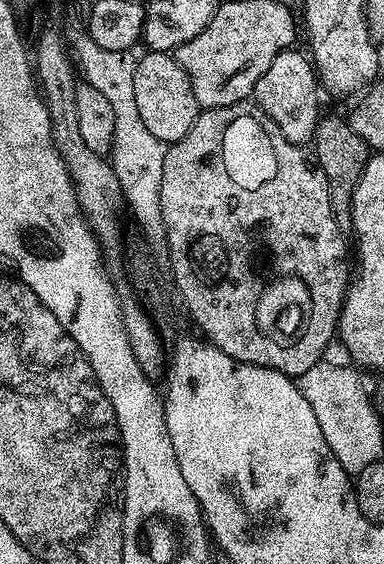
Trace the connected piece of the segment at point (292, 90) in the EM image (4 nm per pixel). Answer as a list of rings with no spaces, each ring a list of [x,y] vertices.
[[[298,48],[280,52],[280,56],[276,56],[276,60],[272,60],[268,72],[264,72],[264,76],[260,76],[260,80],[256,80],[256,88],[252,95],[257,109],[263,110],[268,116],[268,120],[272,120],[272,124],[276,124],[276,128],[280,128],[284,140],[297,146],[309,143],[313,139],[320,117],[318,75],[311,59],[303,51],[302,54]]]

